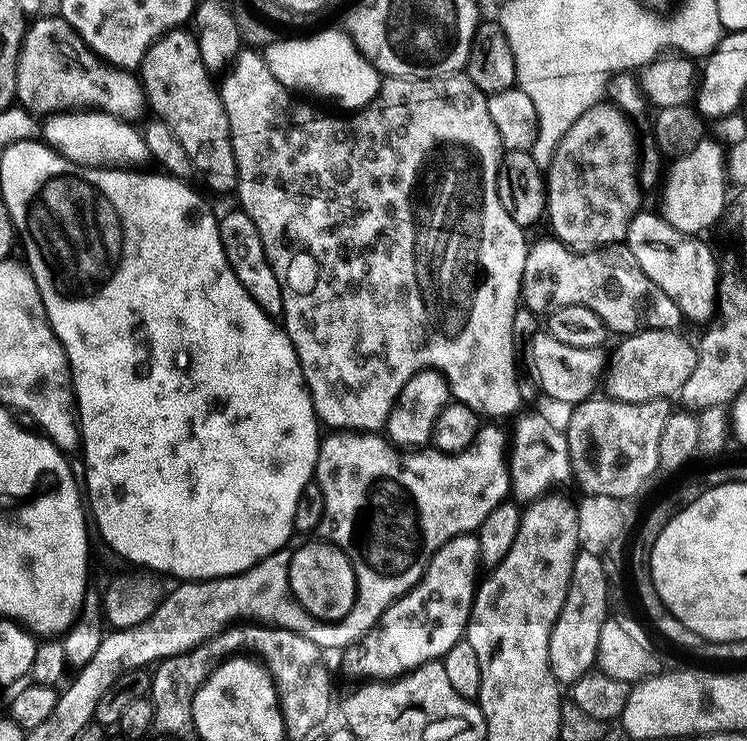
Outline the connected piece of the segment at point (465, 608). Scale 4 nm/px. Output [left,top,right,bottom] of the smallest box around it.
[340,534,480,682]

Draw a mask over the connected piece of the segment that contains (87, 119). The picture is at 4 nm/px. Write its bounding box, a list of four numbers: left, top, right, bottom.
[42,112,150,169]

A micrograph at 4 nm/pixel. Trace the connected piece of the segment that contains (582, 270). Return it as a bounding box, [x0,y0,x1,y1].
[520,238,682,334]

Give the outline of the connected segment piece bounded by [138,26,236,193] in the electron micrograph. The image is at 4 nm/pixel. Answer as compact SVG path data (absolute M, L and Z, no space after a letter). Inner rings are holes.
M177 27L154 41L138 69L150 108L182 142L182 150L190 154L197 173L205 172L204 180L216 192L231 193L236 187L236 159L230 138L228 115L213 73L205 66L200 53L200 41L195 35Z

